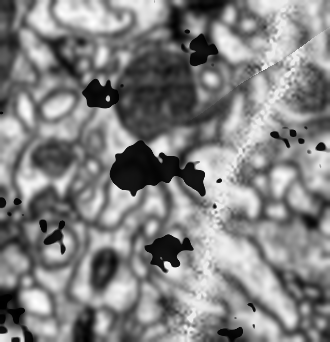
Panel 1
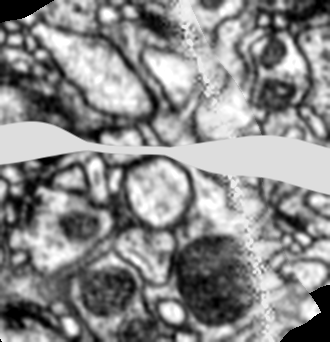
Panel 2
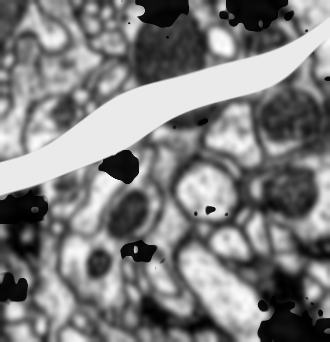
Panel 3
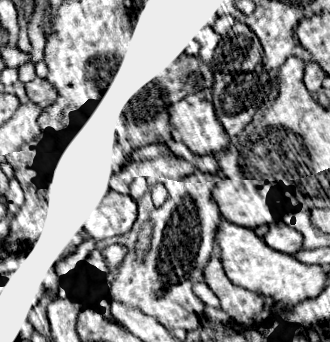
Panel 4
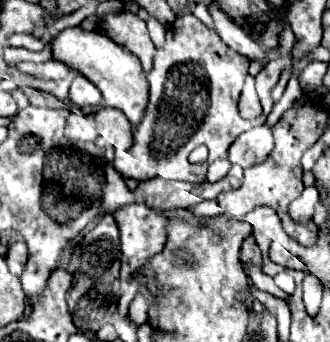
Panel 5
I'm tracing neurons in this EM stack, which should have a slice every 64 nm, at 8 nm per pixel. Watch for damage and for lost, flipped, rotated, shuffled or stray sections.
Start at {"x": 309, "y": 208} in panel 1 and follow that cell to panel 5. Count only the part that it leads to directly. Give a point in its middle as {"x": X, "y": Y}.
{"x": 79, "y": 126}

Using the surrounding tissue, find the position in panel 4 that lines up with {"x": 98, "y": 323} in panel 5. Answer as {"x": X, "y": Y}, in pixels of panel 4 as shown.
{"x": 230, "y": 33}

